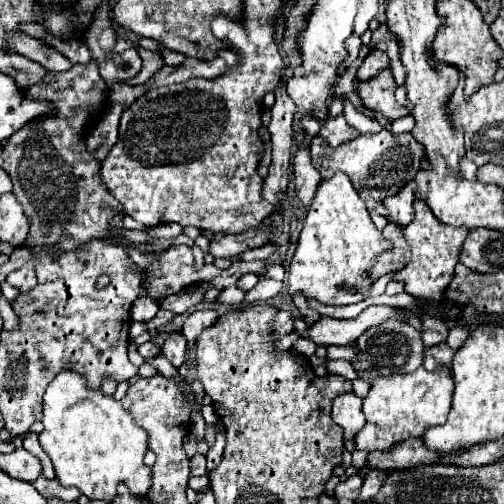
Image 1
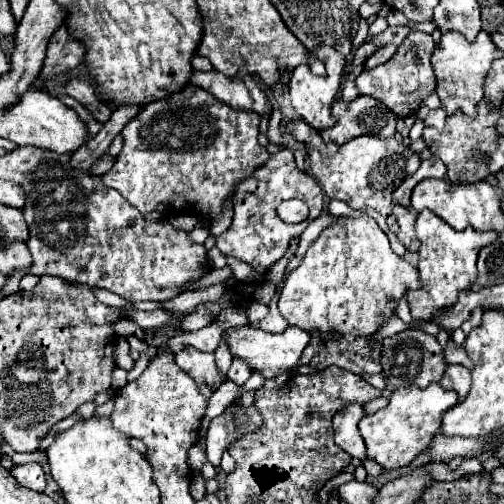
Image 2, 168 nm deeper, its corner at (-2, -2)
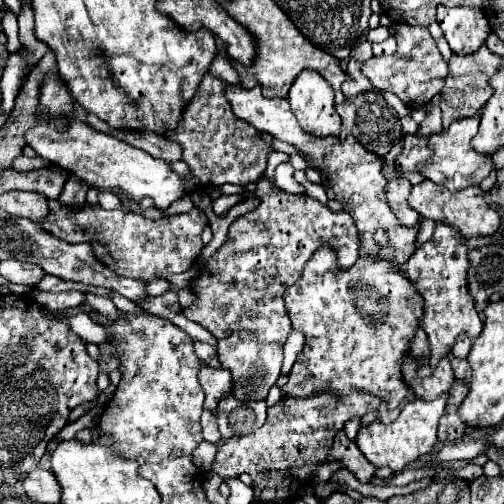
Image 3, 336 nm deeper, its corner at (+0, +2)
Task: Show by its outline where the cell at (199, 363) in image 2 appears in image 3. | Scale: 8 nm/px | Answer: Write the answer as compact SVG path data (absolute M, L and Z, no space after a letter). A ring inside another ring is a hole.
M204 365L198 377L206 393L204 409L214 413L214 409L218 409L218 401L222 401L222 397L226 397L226 393L230 393L232 389L232 375L226 369L212 369Z

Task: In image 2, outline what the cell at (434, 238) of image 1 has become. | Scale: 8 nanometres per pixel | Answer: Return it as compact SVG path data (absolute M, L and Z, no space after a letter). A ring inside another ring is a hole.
M424 209L424 213L420 213L416 219L416 237L420 239L420 251L418 251L420 289L406 293L406 297L408 297L414 321L430 321L434 311L454 305L458 299L458 293L462 289L470 289L470 285L476 281L478 251L484 245L498 241L498 233L496 231L474 231L472 227L464 231L456 231L448 223L440 221L440 217Z

